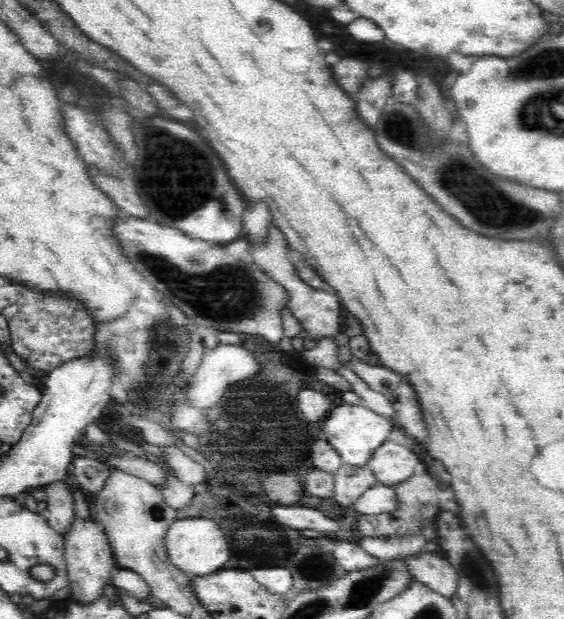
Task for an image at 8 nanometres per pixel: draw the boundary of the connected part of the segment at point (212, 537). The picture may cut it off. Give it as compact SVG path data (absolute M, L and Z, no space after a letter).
M180 517L170 524L166 534L166 546L169 548L169 559L180 570L193 576L214 575L222 570L223 564L230 558L230 542L224 537L224 533L208 518Z

